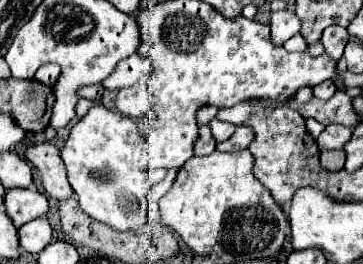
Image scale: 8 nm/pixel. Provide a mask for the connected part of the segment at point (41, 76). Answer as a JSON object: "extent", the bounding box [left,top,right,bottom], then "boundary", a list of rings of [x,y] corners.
{"extent":[35,63,61,87],"boundary":[[[47,63],[47,65],[39,67],[39,71],[35,73],[35,79],[37,79],[39,83],[47,83],[49,87],[53,87],[57,82],[60,73],[61,69],[59,65],[55,63]]]}

